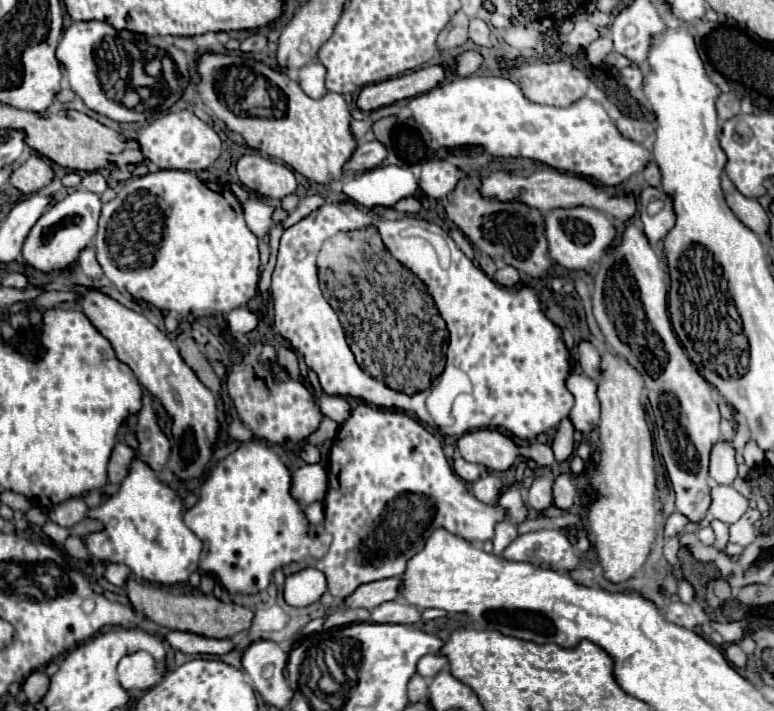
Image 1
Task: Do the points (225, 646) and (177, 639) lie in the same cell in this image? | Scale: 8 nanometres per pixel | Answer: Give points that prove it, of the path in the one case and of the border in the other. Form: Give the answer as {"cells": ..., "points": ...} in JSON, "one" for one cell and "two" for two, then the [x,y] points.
{"cells":"one","points":[[201,646]]}

